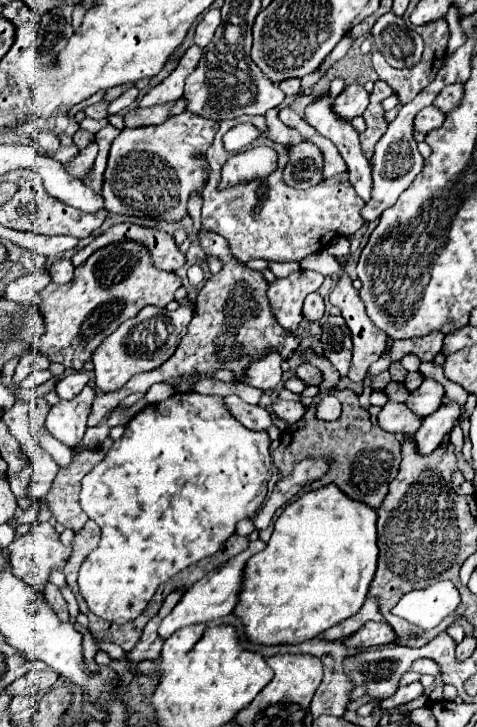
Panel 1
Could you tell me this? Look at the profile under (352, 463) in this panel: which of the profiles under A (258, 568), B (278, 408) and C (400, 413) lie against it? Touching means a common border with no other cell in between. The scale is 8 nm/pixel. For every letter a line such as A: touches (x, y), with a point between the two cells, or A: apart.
A: touches (347, 495)
B: touches (298, 419)
C: touches (385, 430)

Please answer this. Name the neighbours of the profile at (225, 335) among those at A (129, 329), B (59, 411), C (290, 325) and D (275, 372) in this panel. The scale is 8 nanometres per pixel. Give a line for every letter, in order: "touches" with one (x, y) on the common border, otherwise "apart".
A: touches (167, 358)
B: touches (90, 409)
C: touches (271, 311)
D: touches (259, 359)

